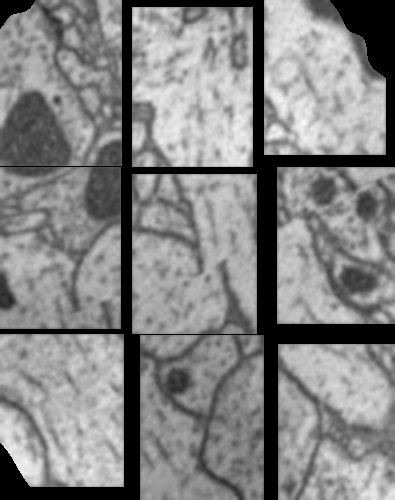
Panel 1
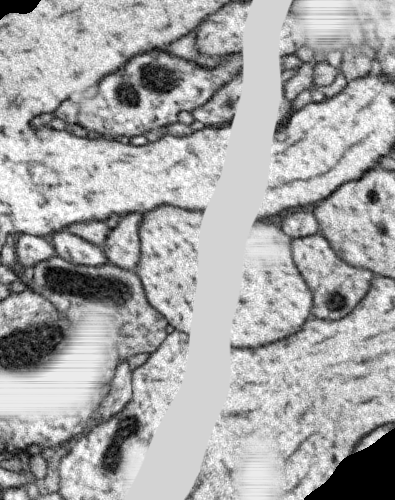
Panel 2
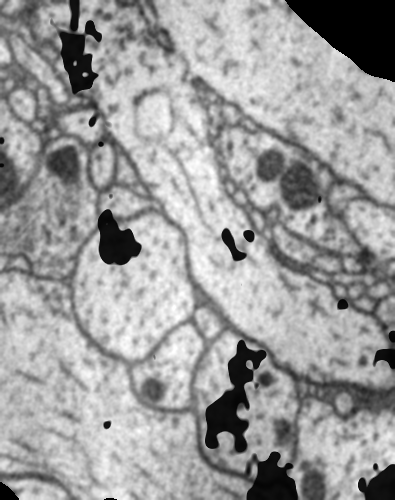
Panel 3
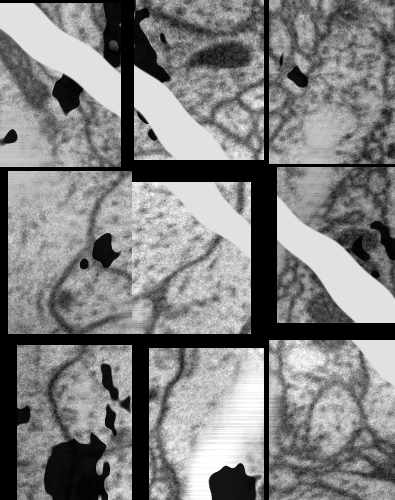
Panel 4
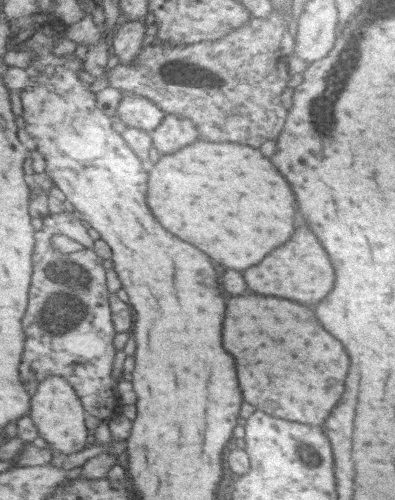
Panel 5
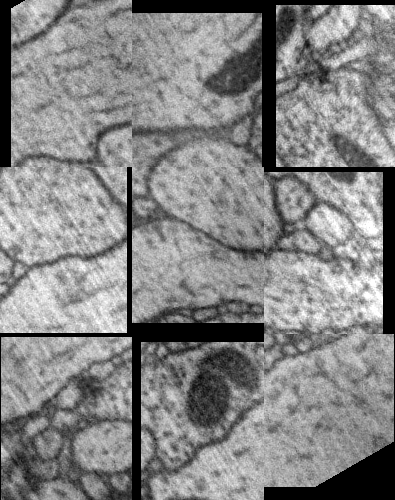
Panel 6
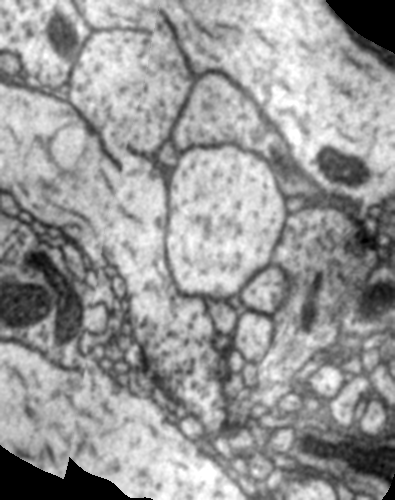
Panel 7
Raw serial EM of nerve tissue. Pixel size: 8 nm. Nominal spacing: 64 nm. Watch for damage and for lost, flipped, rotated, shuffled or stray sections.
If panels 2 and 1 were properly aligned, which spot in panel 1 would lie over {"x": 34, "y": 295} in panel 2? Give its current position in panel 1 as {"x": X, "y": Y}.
{"x": 91, "y": 131}

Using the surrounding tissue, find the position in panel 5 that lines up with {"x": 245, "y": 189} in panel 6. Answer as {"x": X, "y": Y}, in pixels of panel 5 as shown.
{"x": 201, "y": 183}

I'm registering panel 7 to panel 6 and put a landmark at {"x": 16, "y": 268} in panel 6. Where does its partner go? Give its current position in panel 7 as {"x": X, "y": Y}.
{"x": 59, "y": 91}

